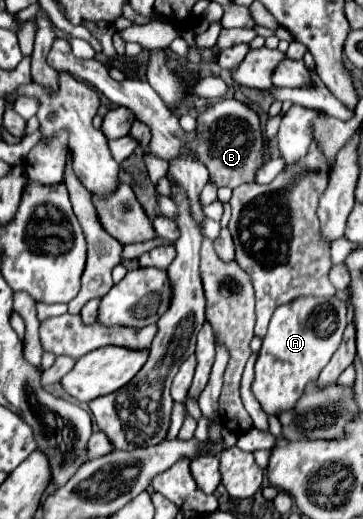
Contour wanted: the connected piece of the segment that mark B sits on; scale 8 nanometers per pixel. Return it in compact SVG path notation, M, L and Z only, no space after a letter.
M56 38L52 44L52 50L48 54L48 64L58 72L68 72L76 76L78 80L90 82L98 92L102 92L110 102L116 106L124 106L136 114L138 120L150 126L152 140L148 144L148 150L152 156L174 160L182 156L184 152L192 152L198 162L202 162L210 172L210 182L228 188L238 188L242 184L254 182L256 170L264 164L264 136L260 128L260 116L256 110L252 110L246 102L240 102L236 98L220 98L212 106L206 108L198 116L196 132L184 132L177 118L166 104L160 100L160 96L148 86L146 80L128 78L124 82L116 82L108 76L108 68L98 60L82 60L72 54L70 42Z

